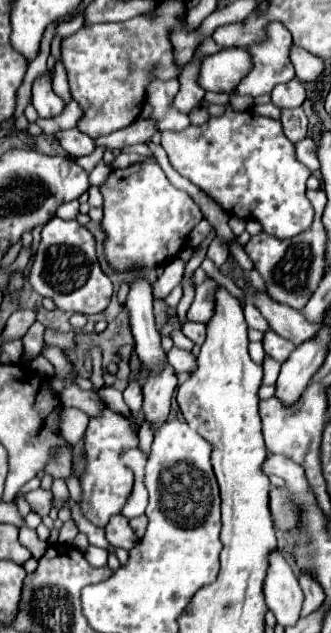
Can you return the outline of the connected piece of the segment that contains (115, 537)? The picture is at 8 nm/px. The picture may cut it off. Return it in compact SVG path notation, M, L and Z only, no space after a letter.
M122 514L112 516L112 520L108 520L108 524L106 524L104 530L106 530L106 540L112 546L120 546L120 548L130 550L138 542L136 534L128 526L128 518L124 518Z

